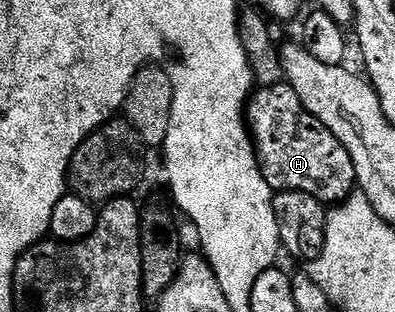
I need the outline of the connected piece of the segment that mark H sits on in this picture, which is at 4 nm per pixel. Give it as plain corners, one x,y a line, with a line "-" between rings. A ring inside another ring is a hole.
282,83
256,88
245,110
251,140
255,142
255,154
259,169
265,175
273,191
299,191
313,195
325,207
334,207
356,192
355,168
349,151
341,147
339,140
297,99
297,91

